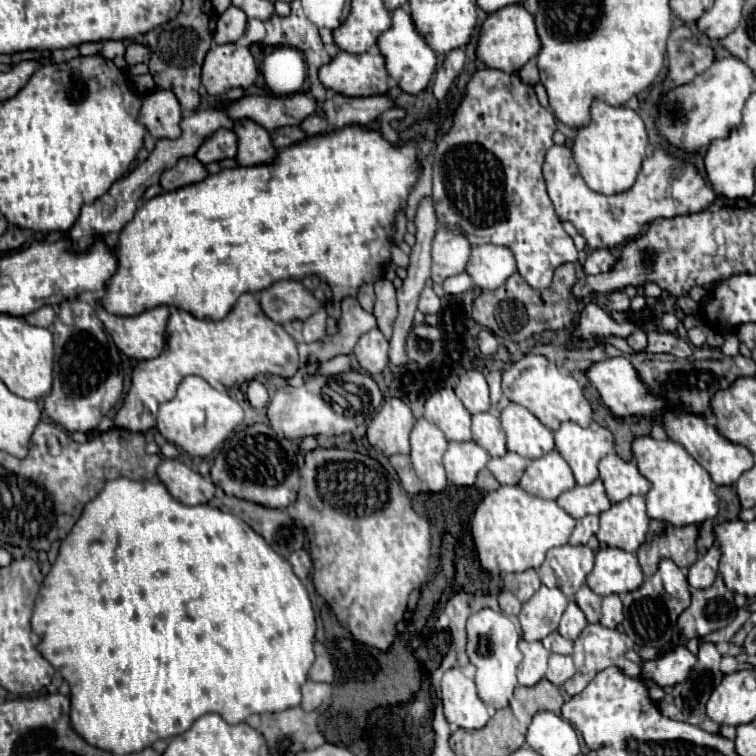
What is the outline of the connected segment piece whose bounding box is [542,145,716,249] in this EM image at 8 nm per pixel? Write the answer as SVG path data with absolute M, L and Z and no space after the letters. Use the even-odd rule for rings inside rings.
M552 145L548 149L542 173L558 217L570 221L576 231L586 239L590 249L612 249L640 235L644 225L652 223L658 217L676 217L692 211L702 211L716 199L712 187L692 187L698 185L698 179L702 179L700 173L696 169L686 171L686 167L676 169L674 155L670 151L656 149L652 161L654 163L646 161L642 165L642 171L638 173L636 183L628 191L618 195L602 195L592 191L578 173L578 167L572 159L572 151L566 145ZM686 173L690 187L686 187Z

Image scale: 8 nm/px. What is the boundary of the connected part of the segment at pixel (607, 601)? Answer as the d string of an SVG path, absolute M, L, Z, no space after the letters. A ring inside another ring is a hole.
M618 595L604 597L602 599L602 619L600 619L600 623L604 627L614 629L614 627L620 625L620 621L623 621L623 619L623 604L620 601L620 597Z

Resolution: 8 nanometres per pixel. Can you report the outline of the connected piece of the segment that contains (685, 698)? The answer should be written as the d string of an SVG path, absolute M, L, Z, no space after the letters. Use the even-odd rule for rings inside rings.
M702 643L700 645L700 655L702 661L698 661L696 669L690 673L690 677L684 681L684 683L678 683L676 687L672 687L672 691L662 699L658 701L658 709L664 717L670 717L670 719L678 719L678 721L684 721L684 723L690 723L694 727L700 727L708 733L720 733L720 725L718 723L712 723L706 715L706 701L712 693L712 689L716 687L718 681L722 681L722 671L718 667L718 655L710 655L710 653L716 653L716 651L708 651L708 649L716 649L712 643ZM712 657L712 659L708 659Z

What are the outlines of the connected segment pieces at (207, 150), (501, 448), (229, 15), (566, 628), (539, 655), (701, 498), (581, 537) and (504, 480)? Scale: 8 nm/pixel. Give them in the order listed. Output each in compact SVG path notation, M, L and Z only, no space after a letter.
M220 129L220 131L216 131L216 135L212 135L212 139L208 139L208 143L204 143L204 147L200 147L196 157L204 165L208 165L212 161L234 159L236 153L238 153L236 133L228 131L228 129Z
M490 411L472 417L472 439L492 457L506 453L506 435L500 427L500 417Z
M228 7L228 11L224 11L218 17L218 27L216 27L216 35L214 41L216 43L234 43L246 29L248 17L242 9L238 7Z
M574 597L572 599L568 598L568 607L566 607L564 615L562 613L560 627L556 629L564 639L570 639L570 641L576 641L578 635L582 633L582 629L588 625L586 615L582 613L582 609L576 603L572 603L573 600Z
M520 641L520 651L524 655L520 669L518 669L518 683L532 687L536 685L540 679L544 679L544 673L548 669L548 657L550 653L544 649L544 645L540 641L528 643L528 641Z
M636 437L632 443L634 457L638 461L640 473L652 483L652 489L646 495L648 517L676 527L682 525L700 525L706 519L712 519L718 513L718 497L714 493L714 483L710 475L686 453L686 449L672 439L652 439Z
M586 515L576 521L576 527L570 535L570 545L586 545L592 535L598 531L598 517L596 515Z
M508 451L504 457L496 457L488 461L488 469L500 485L518 485L518 481L526 471L526 465L528 461L512 451Z

